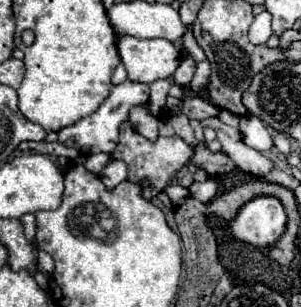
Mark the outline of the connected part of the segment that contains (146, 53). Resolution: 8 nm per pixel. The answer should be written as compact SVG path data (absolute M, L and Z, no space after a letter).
M123 36L117 48L127 68L127 78L133 82L151 84L161 78L171 78L183 60L175 44L163 38L139 40Z

